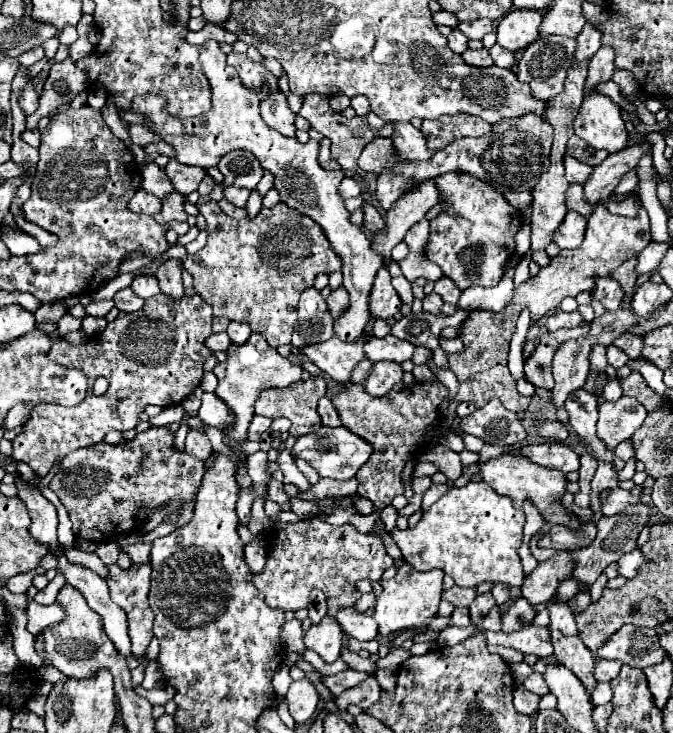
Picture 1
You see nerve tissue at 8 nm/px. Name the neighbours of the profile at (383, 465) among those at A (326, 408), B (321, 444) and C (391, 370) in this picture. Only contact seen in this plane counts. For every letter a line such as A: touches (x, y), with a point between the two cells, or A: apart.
A: touches (337, 411)
B: touches (364, 440)
C: touches (374, 396)

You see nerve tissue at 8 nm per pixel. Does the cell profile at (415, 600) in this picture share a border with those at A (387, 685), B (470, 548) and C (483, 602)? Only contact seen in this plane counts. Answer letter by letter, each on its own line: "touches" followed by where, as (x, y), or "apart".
A: apart
B: touches (424, 570)
C: apart

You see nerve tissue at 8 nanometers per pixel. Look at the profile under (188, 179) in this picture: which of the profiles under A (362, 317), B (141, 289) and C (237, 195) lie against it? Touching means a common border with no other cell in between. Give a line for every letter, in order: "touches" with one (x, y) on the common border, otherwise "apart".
A: touches (188, 164)
B: apart
C: apart

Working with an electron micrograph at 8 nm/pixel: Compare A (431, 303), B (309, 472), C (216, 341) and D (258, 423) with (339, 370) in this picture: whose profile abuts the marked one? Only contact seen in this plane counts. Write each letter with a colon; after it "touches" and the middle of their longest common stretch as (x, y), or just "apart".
A: apart
B: apart
C: apart
D: apart

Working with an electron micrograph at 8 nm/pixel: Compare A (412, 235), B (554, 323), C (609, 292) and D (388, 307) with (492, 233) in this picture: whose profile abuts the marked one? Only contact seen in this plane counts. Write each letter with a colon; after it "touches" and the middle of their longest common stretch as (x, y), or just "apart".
A: touches (428, 236)
B: apart
C: apart
D: apart

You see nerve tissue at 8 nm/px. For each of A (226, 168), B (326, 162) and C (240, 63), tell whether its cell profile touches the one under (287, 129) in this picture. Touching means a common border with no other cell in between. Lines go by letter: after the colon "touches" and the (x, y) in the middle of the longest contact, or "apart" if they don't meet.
A: apart
B: apart
C: touches (269, 88)

